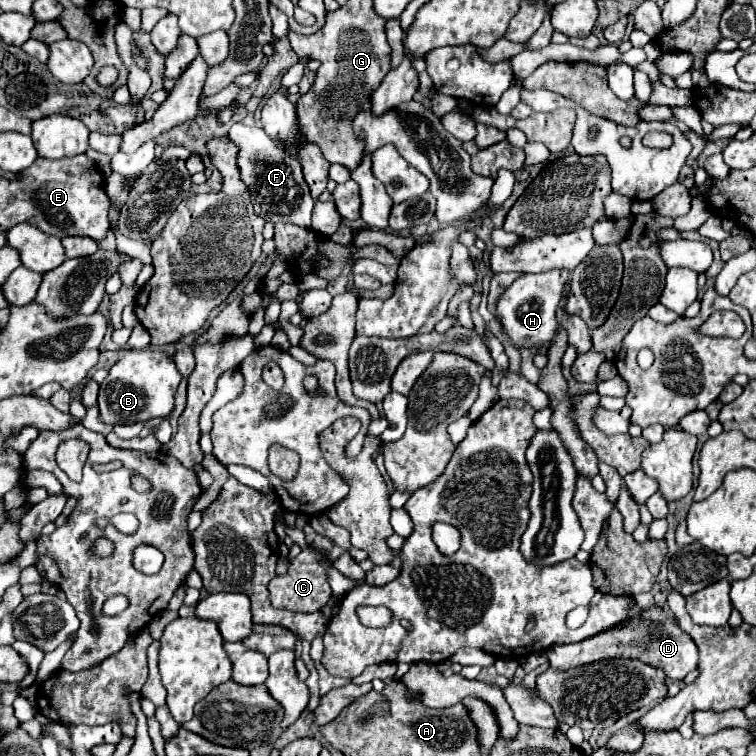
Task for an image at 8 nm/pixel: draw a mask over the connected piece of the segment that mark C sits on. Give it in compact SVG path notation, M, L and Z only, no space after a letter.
M307 547L295 559L291 559L289 571L281 577L273 577L269 583L271 603L281 607L281 609L299 611L299 613L321 611L329 603L329 599L333 597L329 581L327 581L327 565L331 565L331 559L326 553L327 551L321 551L315 547Z

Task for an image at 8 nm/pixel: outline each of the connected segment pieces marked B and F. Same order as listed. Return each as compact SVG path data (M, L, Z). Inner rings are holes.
M157 349L129 351L109 369L109 375L99 385L97 407L101 413L101 421L109 425L131 425L153 417L169 417L175 407L173 399L181 379L181 373L177 371L173 359L167 353Z
M235 123L227 137L241 147L237 155L237 165L241 169L241 179L249 187L253 195L253 209L265 221L271 223L295 223L299 227L311 227L311 211L313 211L313 197L309 193L309 185L303 179L301 163L289 155L279 143L275 143L263 129L247 127L243 123Z

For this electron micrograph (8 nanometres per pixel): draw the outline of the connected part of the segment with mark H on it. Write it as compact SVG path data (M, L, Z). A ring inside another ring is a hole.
M553 269L549 273L525 273L515 279L509 289L501 295L497 303L497 313L501 315L503 333L511 339L517 347L539 347L549 343L557 331L557 317L553 315L559 309L563 287L569 281L567 269Z

